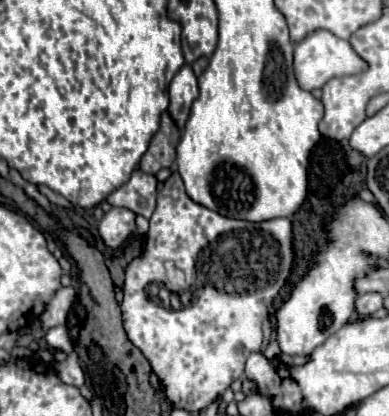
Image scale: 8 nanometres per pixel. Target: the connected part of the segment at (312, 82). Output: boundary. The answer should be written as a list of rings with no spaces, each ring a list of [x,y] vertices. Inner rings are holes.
[[[316,30],[316,32],[308,34],[302,42],[298,42],[294,46],[294,72],[296,72],[296,80],[298,80],[298,86],[302,86],[302,90],[306,90],[306,92],[322,88],[332,78],[352,76],[352,74],[360,74],[364,70],[368,70],[366,60],[360,58],[354,52],[350,42],[334,36],[328,30]]]

